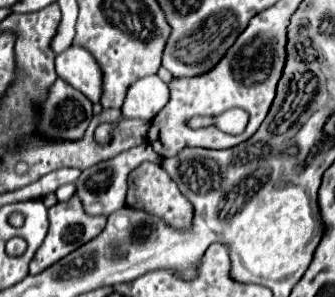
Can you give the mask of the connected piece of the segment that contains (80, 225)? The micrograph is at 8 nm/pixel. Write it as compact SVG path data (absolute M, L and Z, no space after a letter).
M73 195L69 201L59 201L57 205L53 205L49 209L49 233L43 241L43 245L37 249L35 257L29 263L29 273L37 275L41 271L45 271L49 265L57 263L59 259L63 259L65 255L69 255L71 251L75 251L77 247L81 247L83 243L91 241L93 237L97 237L103 227L105 227L107 217L89 217L81 205L81 199L77 195Z

